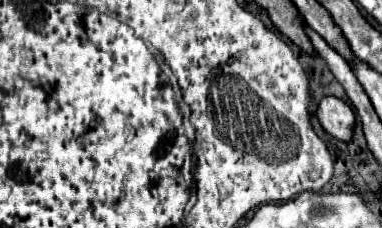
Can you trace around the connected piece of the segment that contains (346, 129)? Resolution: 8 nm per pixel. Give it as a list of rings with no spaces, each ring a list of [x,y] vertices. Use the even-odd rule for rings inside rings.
[[[323,96],[317,106],[317,118],[327,134],[347,142],[353,134],[355,114],[347,102],[335,96]]]

